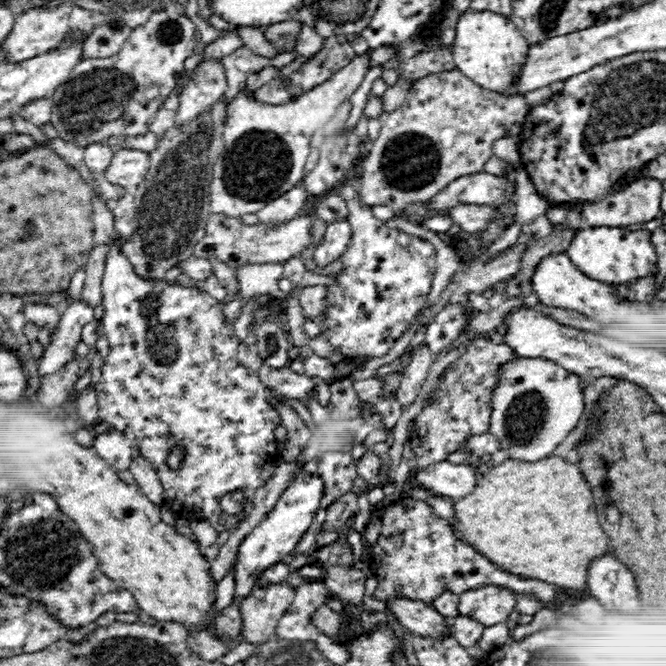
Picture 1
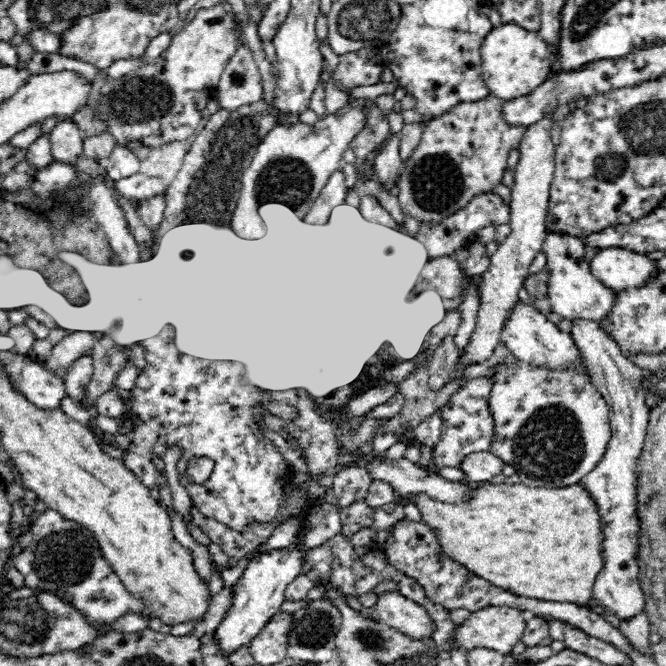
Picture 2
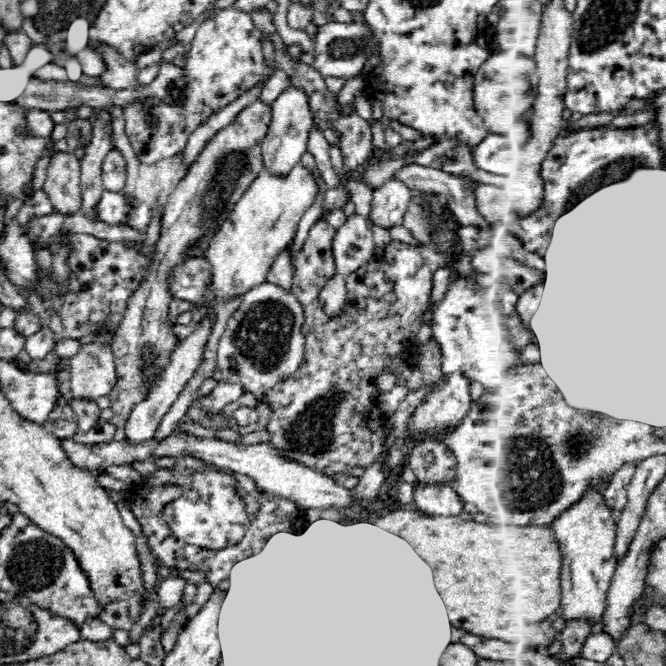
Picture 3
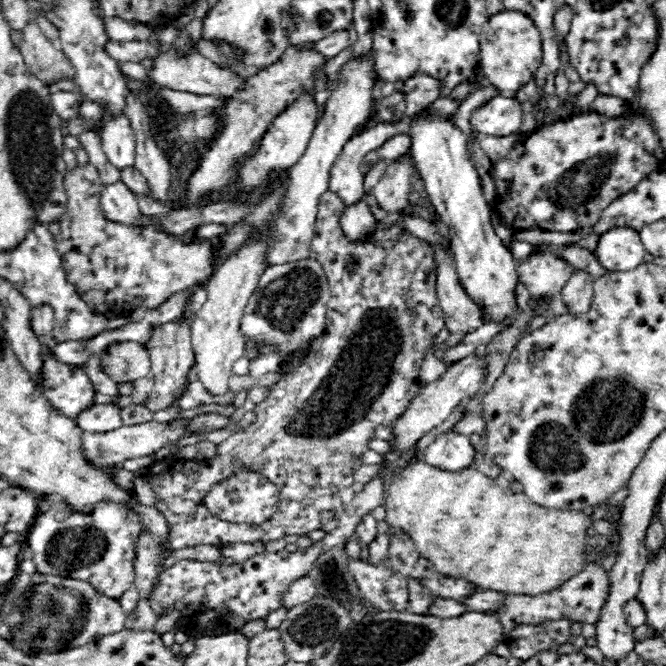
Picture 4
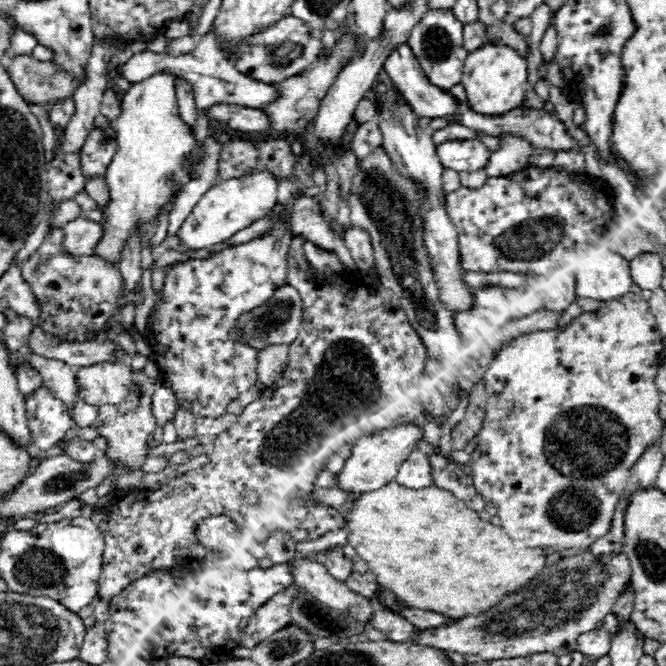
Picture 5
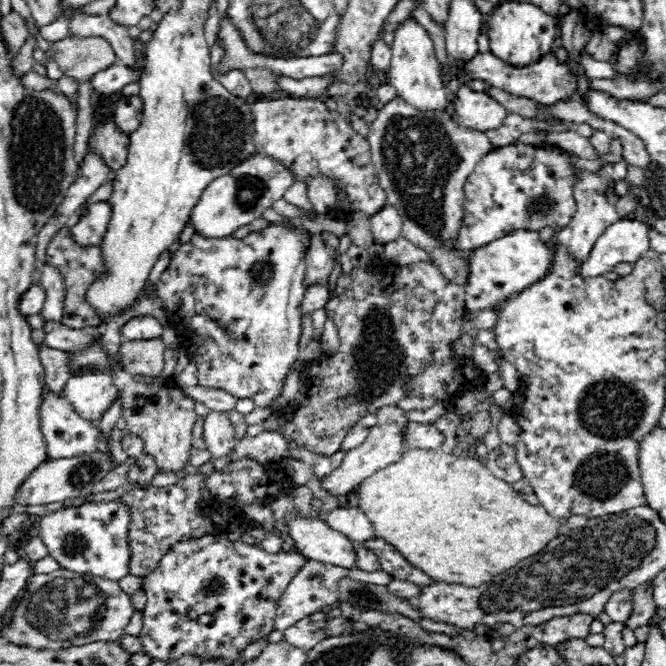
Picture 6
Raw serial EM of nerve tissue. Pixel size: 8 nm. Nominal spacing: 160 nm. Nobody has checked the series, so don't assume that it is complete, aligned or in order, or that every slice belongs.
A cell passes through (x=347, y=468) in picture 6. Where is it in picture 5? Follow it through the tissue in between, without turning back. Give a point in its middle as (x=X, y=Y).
(x=375, y=460)

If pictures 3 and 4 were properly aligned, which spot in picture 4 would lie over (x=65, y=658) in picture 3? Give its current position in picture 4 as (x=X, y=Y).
(x=104, y=644)

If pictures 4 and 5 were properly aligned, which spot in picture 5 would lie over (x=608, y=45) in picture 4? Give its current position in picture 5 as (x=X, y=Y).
(x=587, y=88)

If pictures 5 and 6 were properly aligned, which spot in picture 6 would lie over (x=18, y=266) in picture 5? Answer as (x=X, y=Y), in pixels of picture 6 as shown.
(x=46, y=244)

